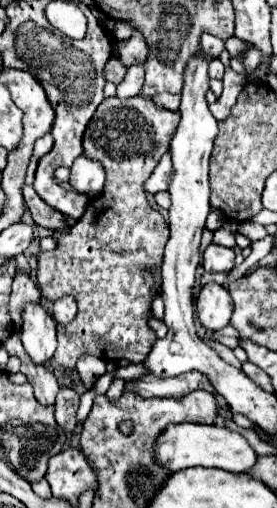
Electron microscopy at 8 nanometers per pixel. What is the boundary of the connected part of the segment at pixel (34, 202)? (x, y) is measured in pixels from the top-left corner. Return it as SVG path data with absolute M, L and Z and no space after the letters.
M25 185L25 205L29 207L31 215L33 215L33 221L49 231L59 231L59 233L65 233L69 229L69 223L65 221L65 215L53 207L49 207L39 195L37 191L31 187L31 185Z

